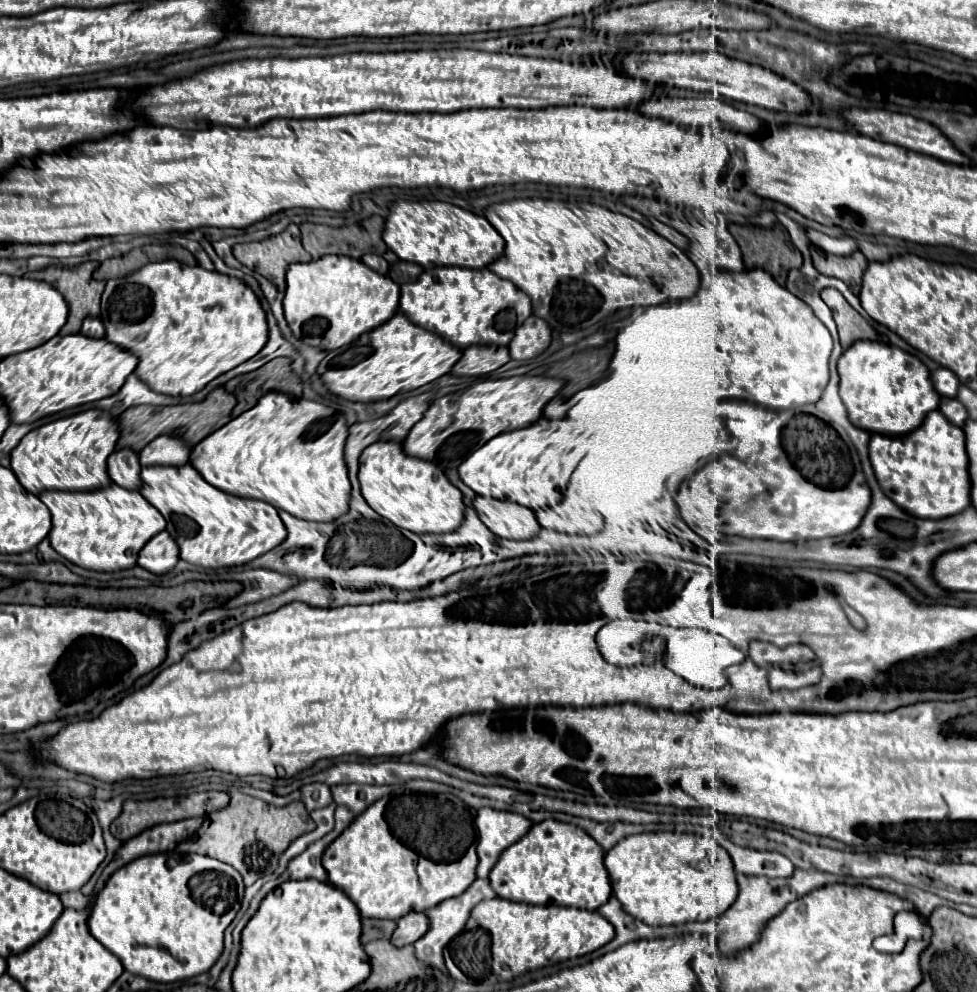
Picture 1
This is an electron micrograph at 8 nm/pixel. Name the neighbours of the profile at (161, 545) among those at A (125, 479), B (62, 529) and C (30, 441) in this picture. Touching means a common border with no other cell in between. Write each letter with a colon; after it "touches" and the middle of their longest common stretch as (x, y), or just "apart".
A: apart
B: touches (146, 543)
C: apart

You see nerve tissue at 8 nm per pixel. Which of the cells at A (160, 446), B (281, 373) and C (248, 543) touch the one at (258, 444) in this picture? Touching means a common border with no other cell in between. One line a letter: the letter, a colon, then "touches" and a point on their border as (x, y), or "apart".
A: touches (190, 455)
B: touches (264, 395)
C: touches (229, 492)

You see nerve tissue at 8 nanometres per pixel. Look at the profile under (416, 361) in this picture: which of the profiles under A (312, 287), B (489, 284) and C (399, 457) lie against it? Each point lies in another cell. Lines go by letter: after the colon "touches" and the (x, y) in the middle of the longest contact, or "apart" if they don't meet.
A: touches (383, 322)
B: touches (429, 330)
C: apart

